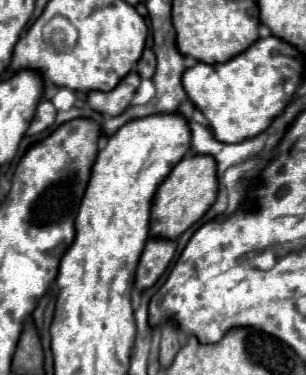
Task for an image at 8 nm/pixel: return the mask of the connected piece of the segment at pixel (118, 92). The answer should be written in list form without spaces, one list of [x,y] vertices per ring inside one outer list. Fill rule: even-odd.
[[[131,70],[115,90],[111,92],[89,92],[89,106],[101,114],[107,114],[107,116],[119,116],[123,114],[131,100],[133,100],[133,94],[137,92],[141,84],[141,78],[135,70]]]

